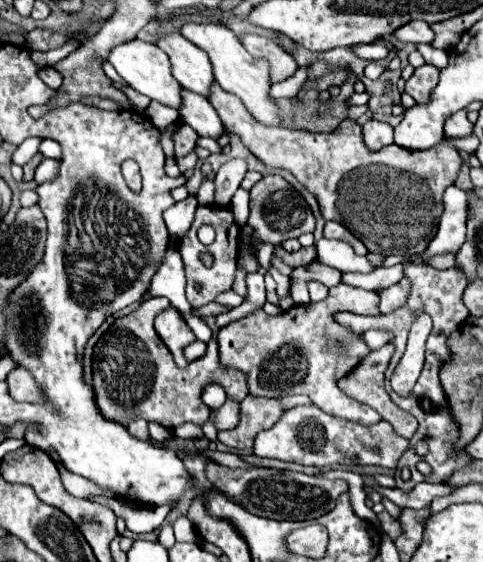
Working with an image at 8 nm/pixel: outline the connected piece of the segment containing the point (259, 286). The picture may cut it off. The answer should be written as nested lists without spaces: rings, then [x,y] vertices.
[[[256,271],[256,273],[248,273],[246,283],[248,283],[248,297],[244,299],[244,303],[242,303],[240,307],[236,307],[236,309],[232,309],[232,311],[228,311],[228,313],[220,313],[220,315],[216,317],[216,327],[218,327],[218,329],[226,327],[228,323],[232,323],[232,321],[236,321],[236,319],[242,319],[244,315],[252,313],[254,309],[258,309],[258,307],[262,307],[262,305],[266,303],[264,275],[258,273],[258,271]]]

